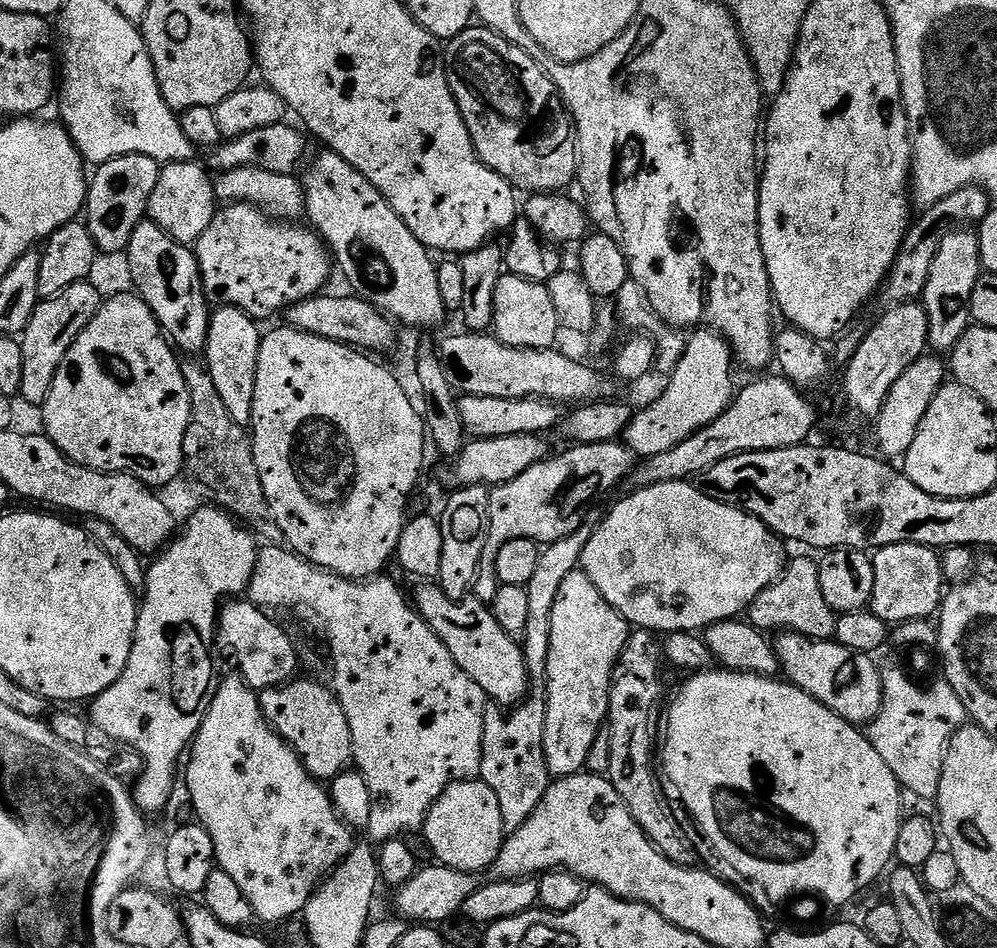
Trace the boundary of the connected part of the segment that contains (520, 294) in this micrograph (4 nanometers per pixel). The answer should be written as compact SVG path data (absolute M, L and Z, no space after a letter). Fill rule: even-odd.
M501 275L494 290L494 318L491 331L497 340L515 348L551 348L560 323L550 298L547 284L539 284L521 276Z

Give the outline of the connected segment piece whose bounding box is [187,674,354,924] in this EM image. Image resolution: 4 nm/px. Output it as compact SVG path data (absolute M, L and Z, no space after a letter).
M231 675L225 680L223 677L219 681L216 691L212 693L212 701L208 707L206 718L190 745L190 755L187 757L187 760L189 759L188 796L192 799L193 810L196 811L195 819L204 827L206 834L210 834L210 838L214 838L214 850L216 851L216 863L219 871L230 874L230 878L234 878L238 890L242 890L244 900L250 902L252 915L257 921L265 920L268 924L276 924L279 920L288 920L291 916L299 917L303 913L306 902L316 893L321 881L335 869L340 861L346 859L348 852L354 846L353 829L345 824L336 813L329 789L309 774L304 763L298 758L296 751L269 726L267 718L260 709L259 695L249 688L239 675Z

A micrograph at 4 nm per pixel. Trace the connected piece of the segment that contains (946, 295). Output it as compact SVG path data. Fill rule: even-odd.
M957 230L946 234L946 238L942 238L938 246L938 254L934 254L934 266L930 266L930 278L926 282L926 290L922 297L922 303L928 315L928 346L933 353L951 353L962 338L962 334L973 323L970 294L974 294L974 282L978 282L981 274L979 235L972 230Z

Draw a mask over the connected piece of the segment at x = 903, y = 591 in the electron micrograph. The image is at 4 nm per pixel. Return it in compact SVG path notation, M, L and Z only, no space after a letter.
M894 543L871 553L874 590L870 611L884 623L895 626L912 620L933 617L943 600L943 563L939 553L916 543Z

